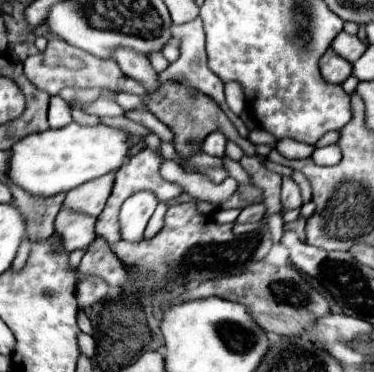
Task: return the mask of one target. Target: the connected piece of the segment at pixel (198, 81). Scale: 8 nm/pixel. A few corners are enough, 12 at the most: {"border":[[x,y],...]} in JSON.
{"border":[[202,21],[174,25],[180,57],[162,73],[184,79],[222,107],[242,137],[250,129],[230,111],[224,83],[208,69]]}

